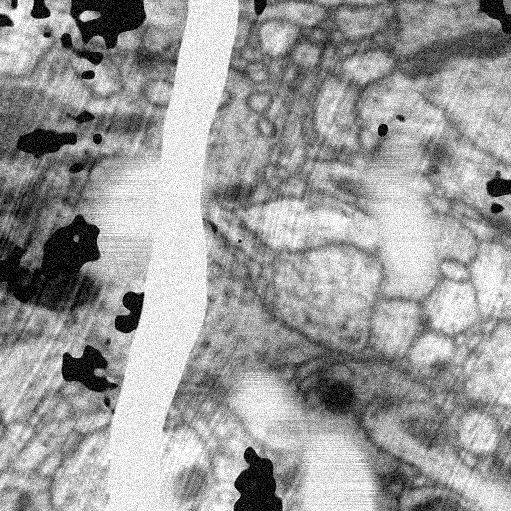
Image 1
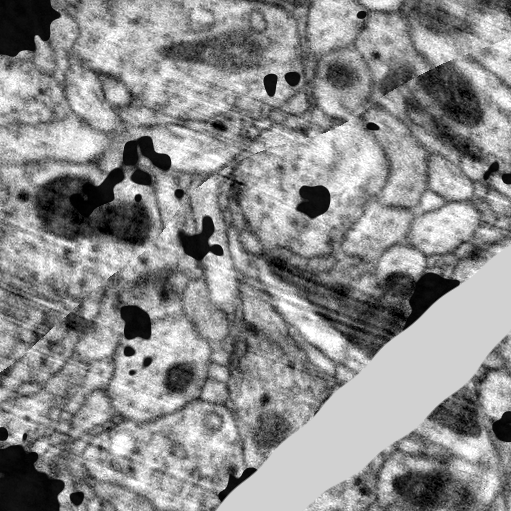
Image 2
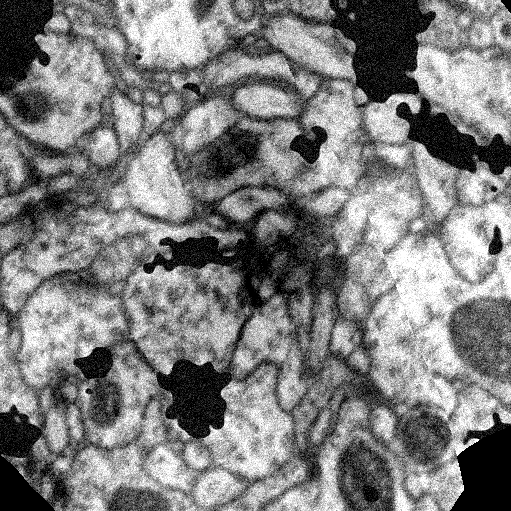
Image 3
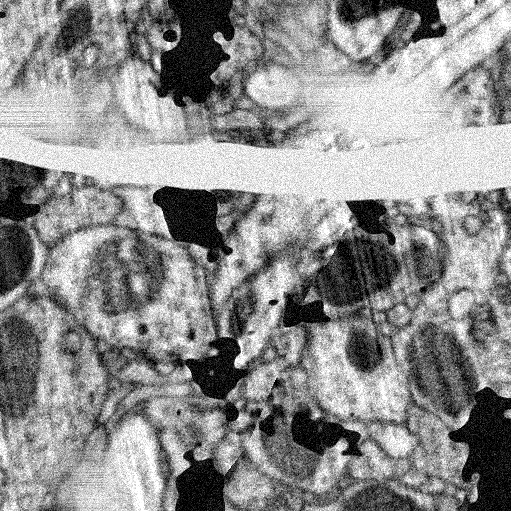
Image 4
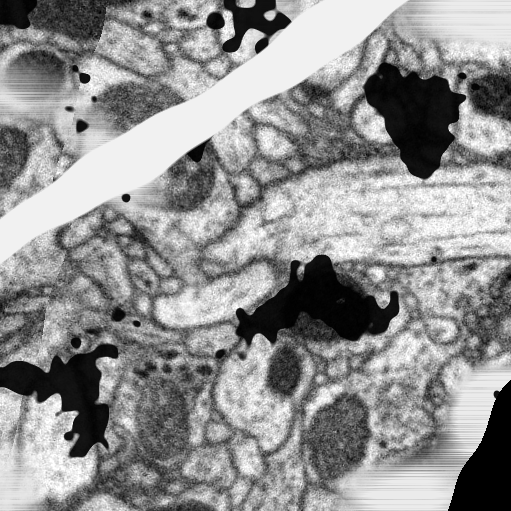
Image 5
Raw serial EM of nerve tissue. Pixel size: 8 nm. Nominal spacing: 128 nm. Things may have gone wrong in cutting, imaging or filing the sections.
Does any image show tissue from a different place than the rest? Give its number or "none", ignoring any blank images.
3

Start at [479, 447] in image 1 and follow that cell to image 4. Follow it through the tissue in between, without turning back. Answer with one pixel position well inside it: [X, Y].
[273, 86]

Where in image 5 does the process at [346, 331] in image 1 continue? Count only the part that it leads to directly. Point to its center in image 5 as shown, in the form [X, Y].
[169, 182]

